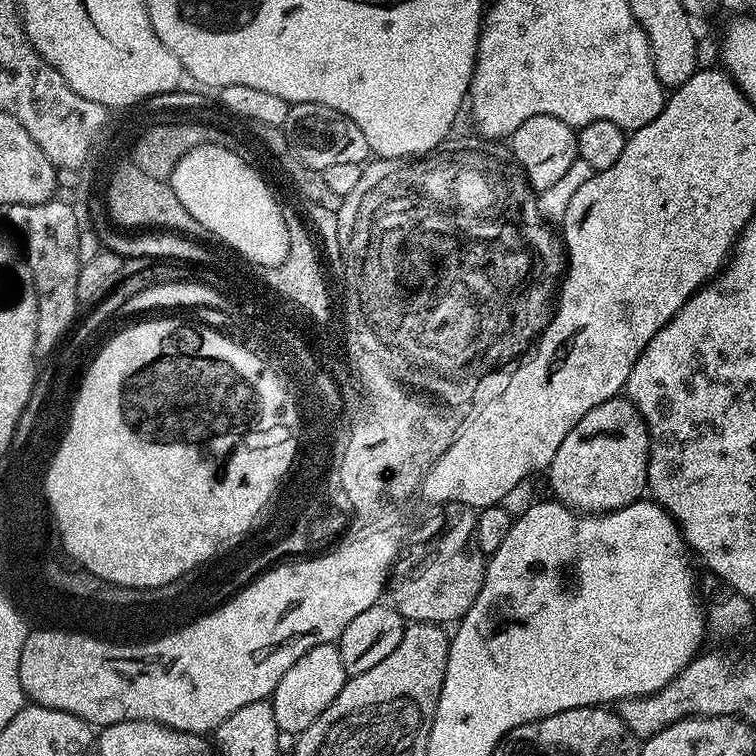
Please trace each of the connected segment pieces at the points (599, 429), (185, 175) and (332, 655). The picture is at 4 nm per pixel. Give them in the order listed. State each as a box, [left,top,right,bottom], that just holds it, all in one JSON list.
[[546,398,649,514],[170,144,288,264],[270,643,349,734]]

